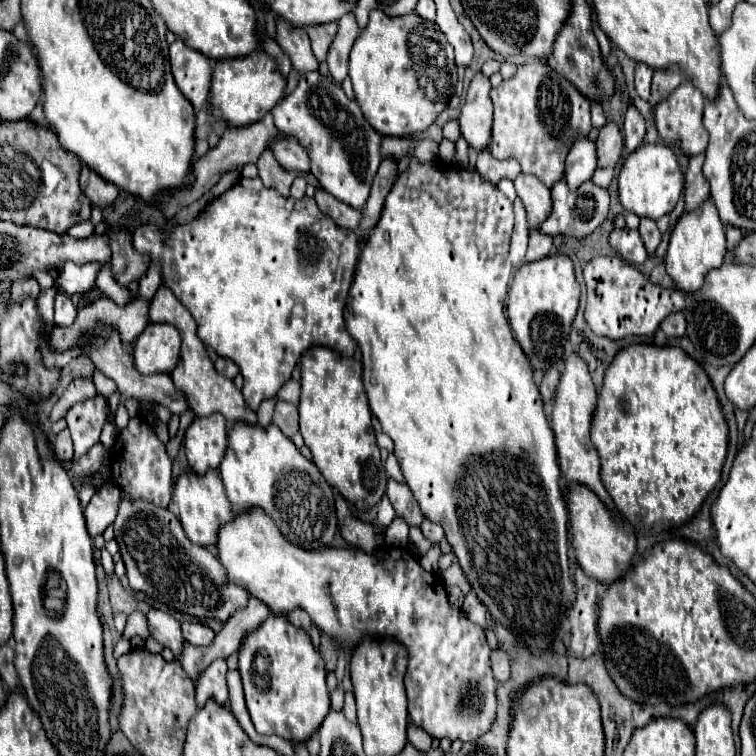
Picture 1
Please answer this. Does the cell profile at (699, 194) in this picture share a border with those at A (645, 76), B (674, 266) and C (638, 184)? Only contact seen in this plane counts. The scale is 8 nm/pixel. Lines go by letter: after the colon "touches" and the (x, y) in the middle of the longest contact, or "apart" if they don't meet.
A: apart
B: touches (697, 206)
C: touches (684, 180)

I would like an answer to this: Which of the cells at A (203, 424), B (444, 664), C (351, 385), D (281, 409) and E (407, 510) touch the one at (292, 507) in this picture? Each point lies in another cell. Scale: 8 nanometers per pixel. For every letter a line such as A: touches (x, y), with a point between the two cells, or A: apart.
A: touches (225, 450)
B: touches (280, 531)
C: touches (323, 476)
D: touches (281, 430)
E: apart

